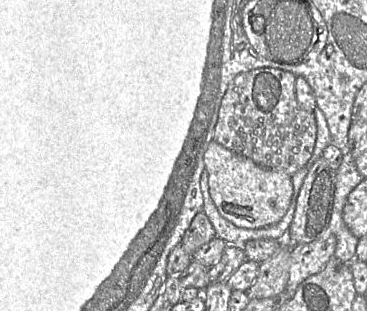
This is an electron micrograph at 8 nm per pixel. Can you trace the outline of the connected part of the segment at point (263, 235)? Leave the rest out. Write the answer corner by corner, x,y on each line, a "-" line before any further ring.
206,168
204,169
201,179
200,187
203,195
203,212
210,220
214,230
216,231
216,237
224,240
228,245
245,245
248,241
259,239
270,239
281,241
287,236
288,229
291,226
294,214
290,220
290,223
284,230
280,238
267,238
267,229
244,229
236,227
234,224
223,218
218,209
216,208
209,192
209,176

